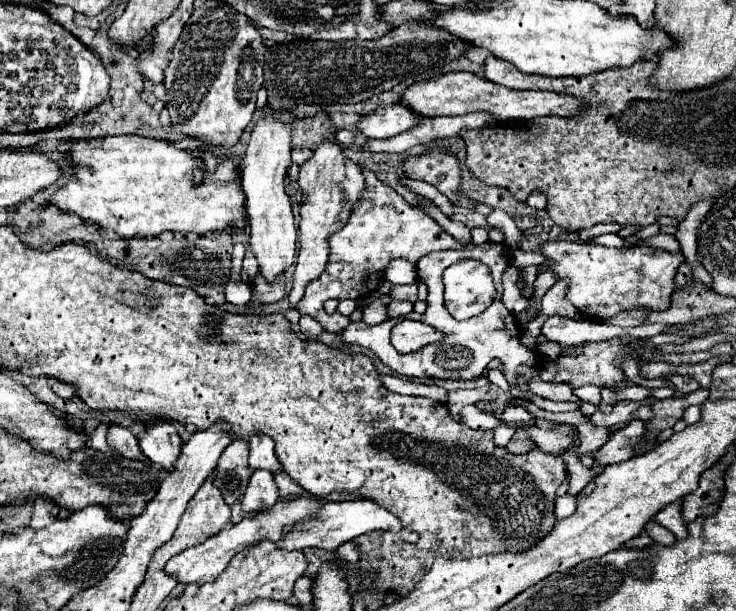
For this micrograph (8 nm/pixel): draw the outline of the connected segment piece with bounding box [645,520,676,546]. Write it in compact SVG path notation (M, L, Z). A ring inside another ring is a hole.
M654 520L647 523L645 529L655 543L659 545L670 546L676 541L676 537L673 535L673 533L659 525Z

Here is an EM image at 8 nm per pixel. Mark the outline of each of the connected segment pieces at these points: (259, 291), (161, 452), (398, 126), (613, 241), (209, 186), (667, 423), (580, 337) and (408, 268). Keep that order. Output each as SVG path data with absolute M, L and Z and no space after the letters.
M255 277L251 283L253 289L253 297L251 297L251 305L269 305L275 303L279 299L283 299L285 295L285 277L277 277L273 283L267 283L263 277Z
M161 423L155 427L147 427L143 435L139 435L141 451L157 465L161 465L167 473L175 469L175 463L181 455L181 439L173 423Z
M381 105L377 107L375 113L365 115L357 127L371 139L387 139L387 137L395 137L411 127L415 127L417 123L421 123L425 117L417 115L415 111L411 111L405 105Z
M613 233L592 237L588 241L601 244L607 247L617 247L617 248L621 248L624 246L627 247L625 240L619 237L618 234Z
M119 135L77 141L71 145L69 153L77 167L75 175L49 199L49 203L85 221L95 221L101 229L113 231L117 237L157 237L163 231L205 235L227 231L227 227L235 231L245 229L245 193L239 167L231 157L215 165L213 171L205 167L205 179L193 183L193 169L205 159L159 139Z
M701 387L701 389L697 389L689 394L672 396L665 399L665 401L657 401L657 403L653 405L655 417L653 417L653 419L647 423L647 429L649 429L653 435L657 435L659 431L673 427L673 425L675 425L675 423L681 419L683 411L685 411L688 406L700 405L708 398L709 389Z
M549 317L543 323L541 333L549 339L559 343L561 347L571 347L577 343L591 343L591 341L607 341L613 337L647 337L643 325L639 327L613 327L607 323L591 323L583 319L569 319L569 317Z
M403 259L393 261L387 271L385 271L385 279L391 281L393 285L405 285L405 283L415 283L417 281L417 269L413 263L407 263Z

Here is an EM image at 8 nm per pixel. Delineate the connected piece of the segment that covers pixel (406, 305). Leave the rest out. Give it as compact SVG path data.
M393 300L388 306L388 316L390 318L404 317L413 311L414 304L408 300L398 301Z

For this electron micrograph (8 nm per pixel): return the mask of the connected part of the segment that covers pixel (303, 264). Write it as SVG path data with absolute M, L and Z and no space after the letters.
M323 141L313 151L313 157L307 159L299 167L299 189L305 193L305 201L301 207L301 223L299 223L299 257L297 257L297 269L293 277L293 289L289 293L289 301L295 307L303 299L305 285L313 279L317 279L327 265L329 259L329 245L327 239L333 231L339 231L353 211L363 187L365 179L361 169L347 159L343 149L337 143Z

